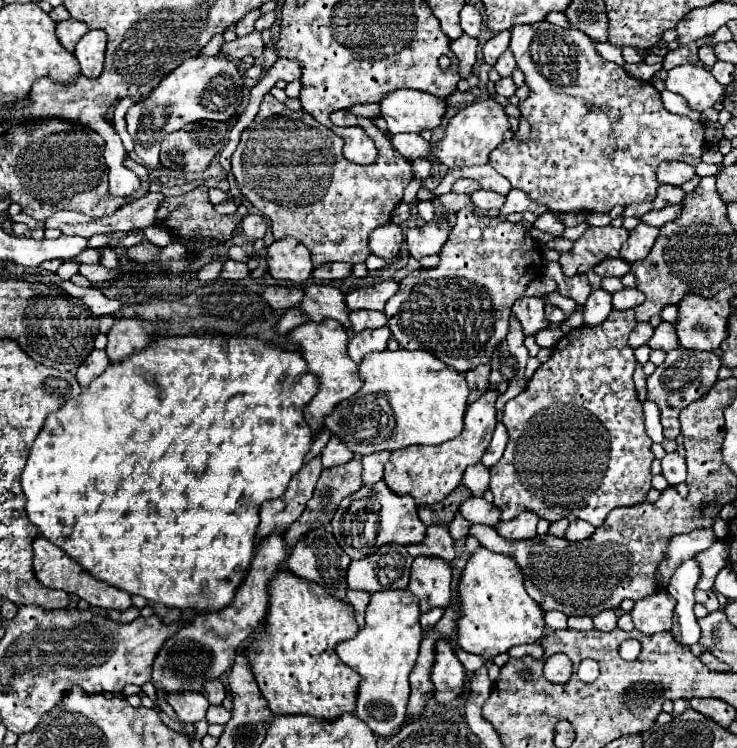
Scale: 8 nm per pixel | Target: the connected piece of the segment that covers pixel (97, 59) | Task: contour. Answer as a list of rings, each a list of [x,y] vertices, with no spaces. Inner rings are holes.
[[[89,30],[75,48],[75,58],[81,64],[81,72],[89,78],[97,78],[103,70],[103,54],[105,54],[105,34],[103,30]]]

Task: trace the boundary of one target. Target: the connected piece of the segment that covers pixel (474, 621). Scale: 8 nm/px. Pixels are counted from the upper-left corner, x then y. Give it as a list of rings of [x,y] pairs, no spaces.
[[[479,546],[461,572],[457,596],[461,612],[457,620],[457,646],[465,652],[495,658],[511,646],[541,640],[545,632],[543,610],[527,596],[523,588],[523,574],[517,562],[509,556]]]

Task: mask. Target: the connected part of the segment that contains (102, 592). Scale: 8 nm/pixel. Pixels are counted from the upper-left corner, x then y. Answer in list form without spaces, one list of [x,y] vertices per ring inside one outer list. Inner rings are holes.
[[[37,536],[33,542],[33,570],[37,580],[47,586],[47,588],[55,588],[55,590],[63,590],[67,594],[75,594],[81,600],[87,600],[91,606],[99,606],[99,608],[107,608],[107,610],[127,610],[131,606],[131,596],[123,590],[117,590],[97,578],[93,578],[87,570],[83,570],[75,560],[71,560],[65,552],[61,552],[57,546],[53,546],[51,542],[47,542],[47,538]]]

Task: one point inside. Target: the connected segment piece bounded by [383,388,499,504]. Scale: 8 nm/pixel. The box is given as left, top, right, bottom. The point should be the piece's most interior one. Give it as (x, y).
(428, 473)

